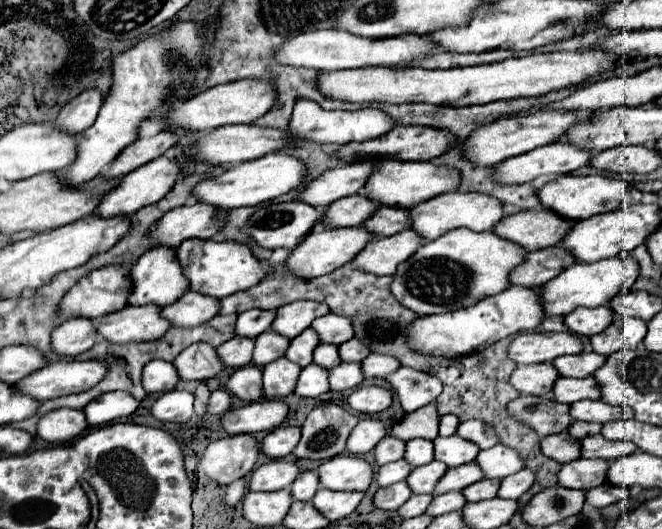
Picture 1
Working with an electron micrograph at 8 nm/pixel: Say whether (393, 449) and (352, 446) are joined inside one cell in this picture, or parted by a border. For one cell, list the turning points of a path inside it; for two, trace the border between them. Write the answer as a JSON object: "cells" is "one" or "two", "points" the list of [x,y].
{"cells":"two","points":[[373,451],[373,449],[376,447],[376,444],[378,444],[378,442],[380,442],[382,438],[385,438],[389,433]]}

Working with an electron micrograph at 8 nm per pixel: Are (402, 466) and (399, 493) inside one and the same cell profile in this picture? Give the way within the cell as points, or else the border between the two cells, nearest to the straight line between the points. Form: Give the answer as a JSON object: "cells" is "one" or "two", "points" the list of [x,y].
{"cells":"two","points":[[379,487],[388,487],[396,484],[396,482],[406,481]]}

